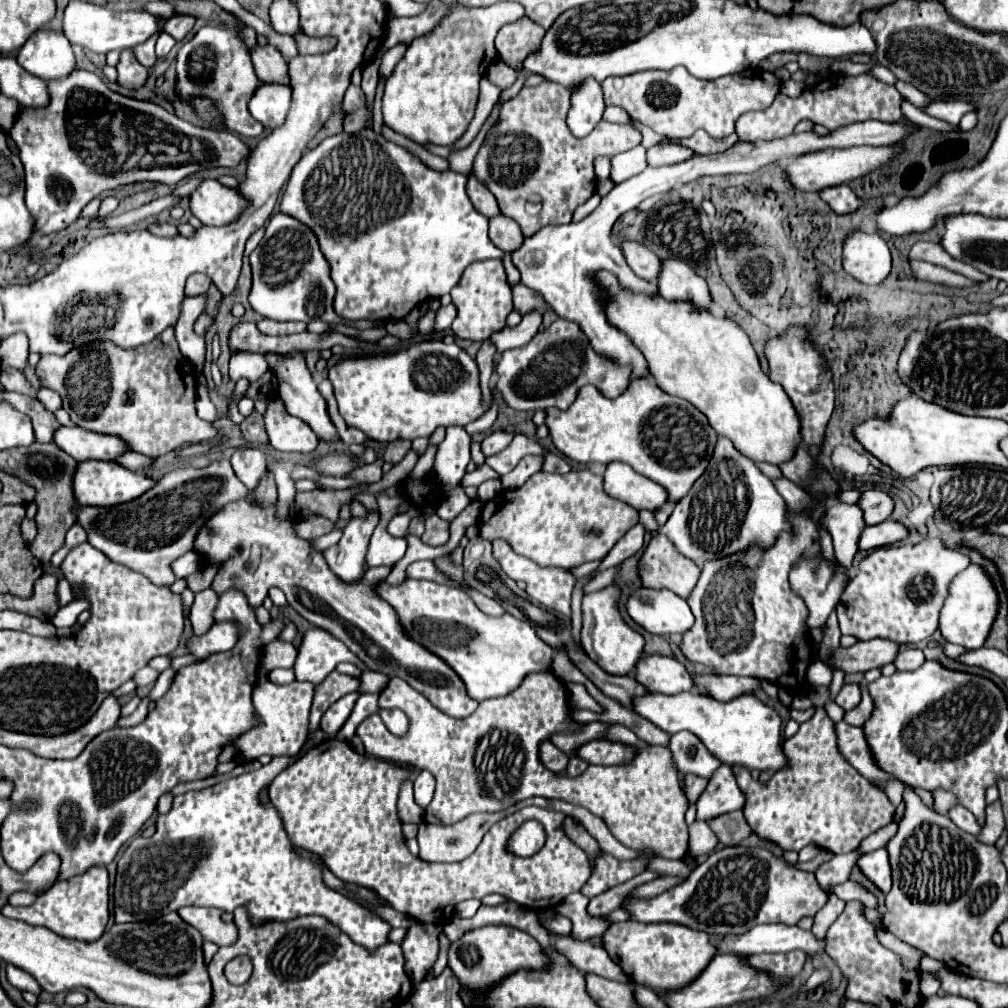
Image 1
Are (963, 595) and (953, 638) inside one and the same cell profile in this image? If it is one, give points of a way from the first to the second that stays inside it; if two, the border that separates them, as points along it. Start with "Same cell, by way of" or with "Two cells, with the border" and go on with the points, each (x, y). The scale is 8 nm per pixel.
Same cell, by way of (950, 617)

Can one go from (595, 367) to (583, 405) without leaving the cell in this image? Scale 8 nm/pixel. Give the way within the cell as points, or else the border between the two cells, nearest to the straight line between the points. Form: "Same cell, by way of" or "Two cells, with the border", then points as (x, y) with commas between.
Two cells, with the border (565, 410), (574, 403), (580, 388), (588, 384), (593, 384), (596, 388), (599, 388), (600, 392), (603, 392), (603, 395), (607, 397)

